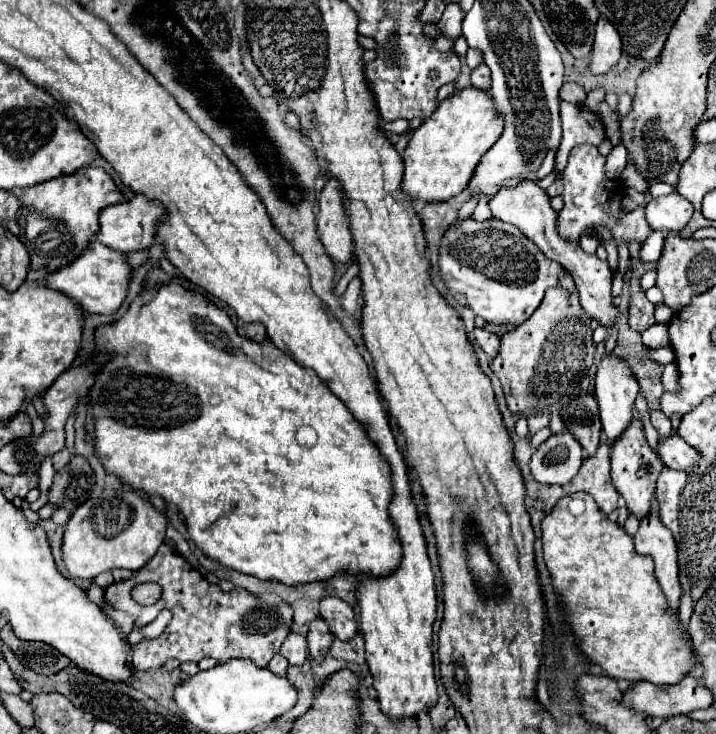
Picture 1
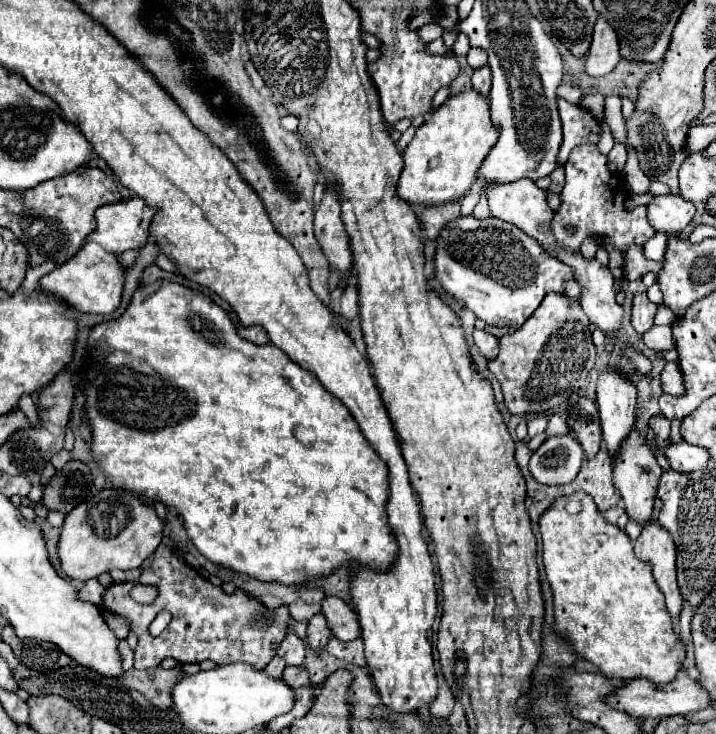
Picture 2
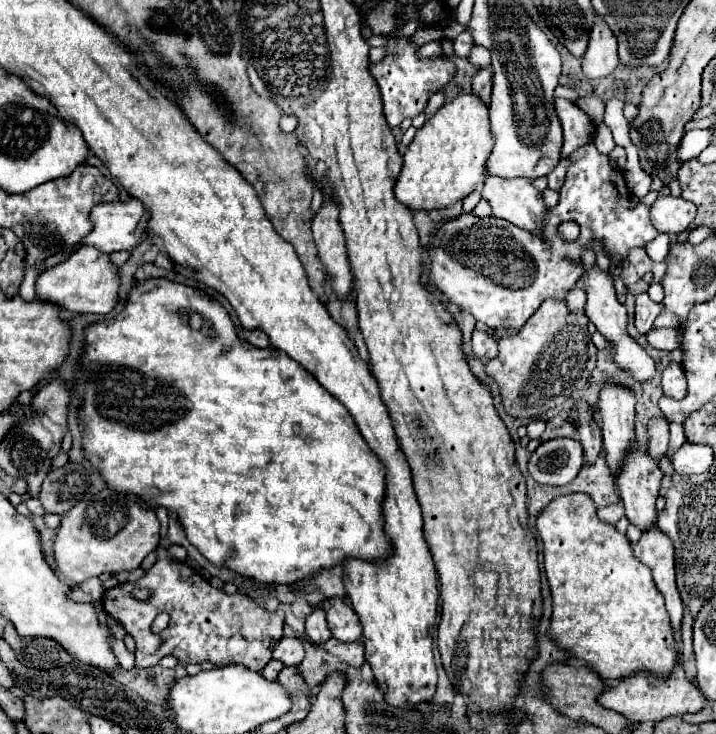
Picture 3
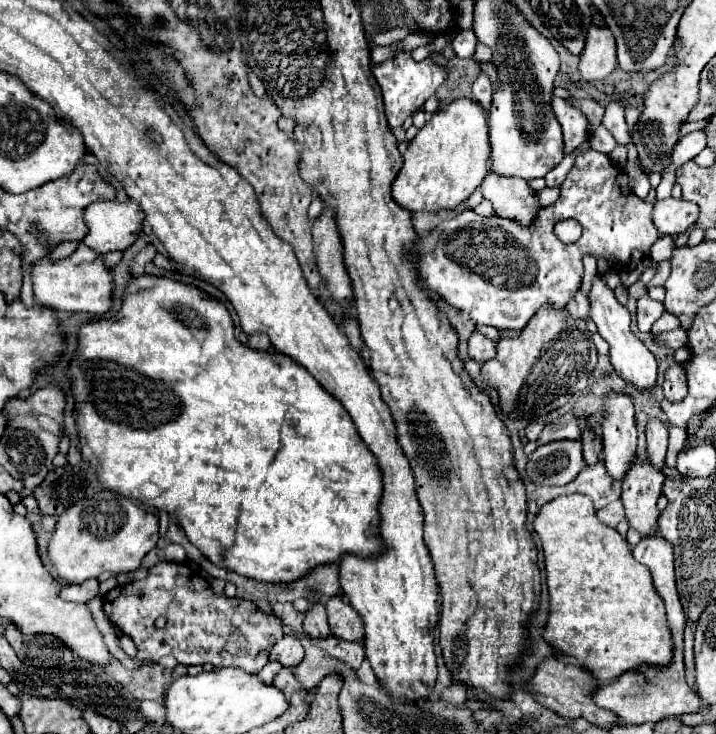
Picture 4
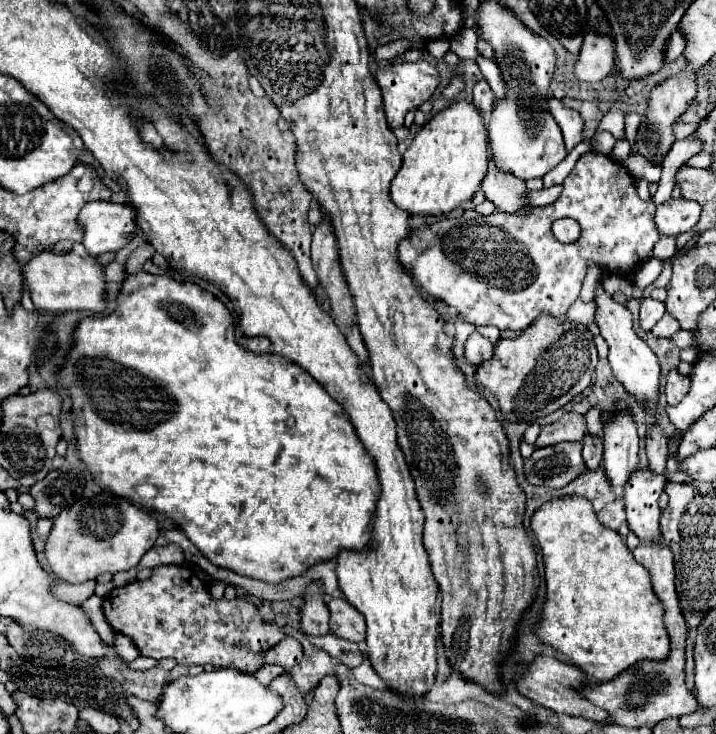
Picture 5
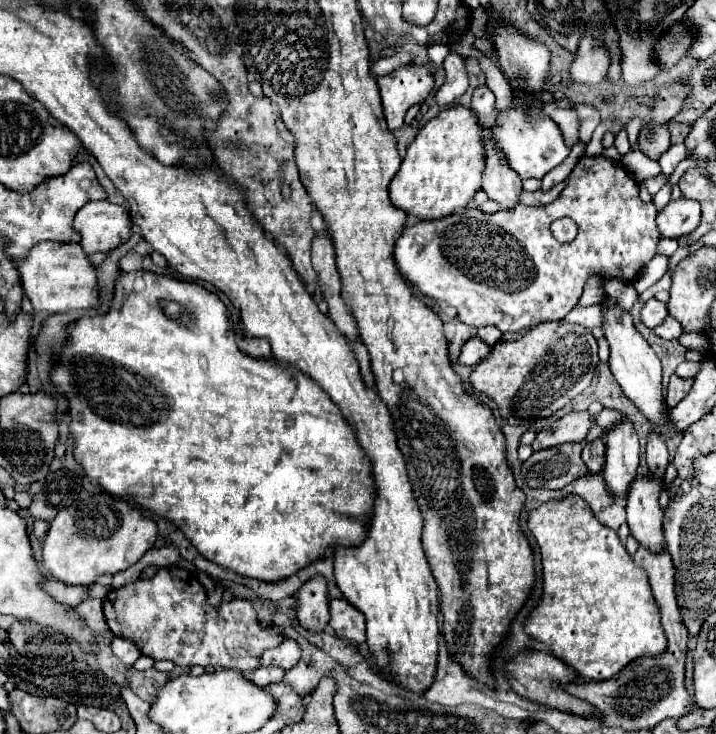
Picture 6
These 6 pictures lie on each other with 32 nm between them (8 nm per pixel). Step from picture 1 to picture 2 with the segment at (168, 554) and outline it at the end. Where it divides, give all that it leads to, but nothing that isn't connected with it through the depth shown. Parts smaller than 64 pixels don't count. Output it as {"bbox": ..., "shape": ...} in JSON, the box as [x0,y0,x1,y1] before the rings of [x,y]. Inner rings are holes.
{"bbox":[104,544,290,670],"shape":[[[168,544],[158,546],[152,564],[148,568],[142,568],[138,582],[158,586],[160,594],[152,604],[142,606],[132,600],[130,590],[134,582],[112,584],[104,592],[104,606],[110,612],[126,616],[132,630],[138,634],[138,646],[134,648],[134,668],[138,670],[160,666],[164,658],[174,658],[180,664],[198,664],[202,660],[228,664],[232,660],[246,660],[254,668],[266,668],[266,664],[276,656],[276,650],[284,640],[290,624],[288,606],[278,606],[276,610],[270,610],[242,588],[226,594],[220,586],[204,580],[192,566],[184,562],[184,558],[174,554],[174,548]],[[160,610],[170,610],[172,622],[160,636],[154,638],[146,632],[146,628]]]}

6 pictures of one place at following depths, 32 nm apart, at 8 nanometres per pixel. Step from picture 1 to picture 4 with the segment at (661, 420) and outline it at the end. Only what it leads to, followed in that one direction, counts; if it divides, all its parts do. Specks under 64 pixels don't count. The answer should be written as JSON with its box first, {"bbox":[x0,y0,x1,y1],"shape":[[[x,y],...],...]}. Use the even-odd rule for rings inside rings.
{"bbox":[646,418,668,470],"shape":[[[652,418],[646,424],[646,440],[648,440],[648,458],[658,470],[662,470],[668,446],[668,426],[660,418]]]}

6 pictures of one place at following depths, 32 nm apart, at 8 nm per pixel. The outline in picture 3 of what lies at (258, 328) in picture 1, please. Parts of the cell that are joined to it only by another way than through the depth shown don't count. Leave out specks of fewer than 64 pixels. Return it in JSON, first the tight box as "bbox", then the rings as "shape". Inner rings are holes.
{"bbox":[240,330,270,348],"shape":[[[242,330],[240,334],[242,334],[242,338],[244,338],[246,342],[250,342],[250,344],[254,344],[254,346],[258,346],[258,348],[266,348],[266,346],[270,344],[268,336],[266,336],[262,330]]]}

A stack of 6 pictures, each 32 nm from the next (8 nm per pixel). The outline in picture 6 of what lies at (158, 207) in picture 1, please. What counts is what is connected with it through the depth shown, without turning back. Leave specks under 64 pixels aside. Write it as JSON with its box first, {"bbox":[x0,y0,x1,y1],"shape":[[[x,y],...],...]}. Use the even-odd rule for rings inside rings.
{"bbox":[74,200,132,254],"shape":[[[108,200],[88,202],[74,218],[74,230],[82,236],[80,246],[86,254],[110,252],[132,236],[130,210]]]}

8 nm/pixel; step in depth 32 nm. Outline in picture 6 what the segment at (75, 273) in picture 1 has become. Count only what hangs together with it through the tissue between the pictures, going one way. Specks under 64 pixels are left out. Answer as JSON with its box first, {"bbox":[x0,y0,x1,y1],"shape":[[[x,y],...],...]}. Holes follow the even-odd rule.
{"bbox":[16,244,98,314],"shape":[[[40,244],[32,248],[24,262],[16,262],[22,278],[24,294],[32,300],[36,312],[58,314],[80,308],[98,308],[98,276],[96,266],[80,244]]]}

